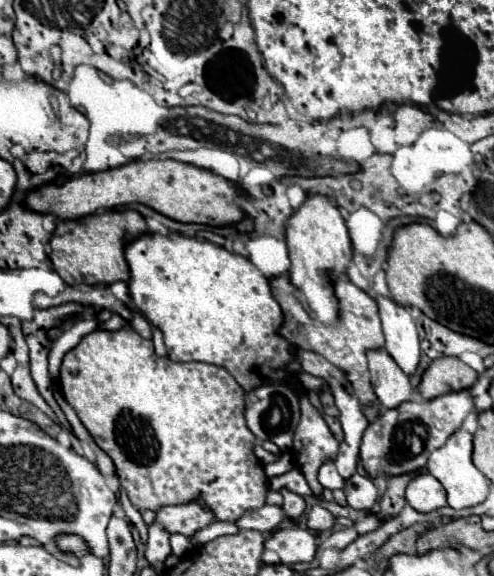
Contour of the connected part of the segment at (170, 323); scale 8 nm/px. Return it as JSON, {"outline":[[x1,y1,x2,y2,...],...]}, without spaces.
{"outline":[[147,232,139,236,125,246,125,260,131,274,131,300,163,332,171,360,223,366,243,390,275,382,291,386,301,396,301,424,293,438,293,450,311,490,321,494,323,486,317,480,317,470,325,460,337,456,339,442,333,438,321,412,307,400,299,382,291,380,291,374,283,368,291,360,291,344,277,334,283,314,271,296,267,278,245,256,179,232,169,232,167,236]]}

